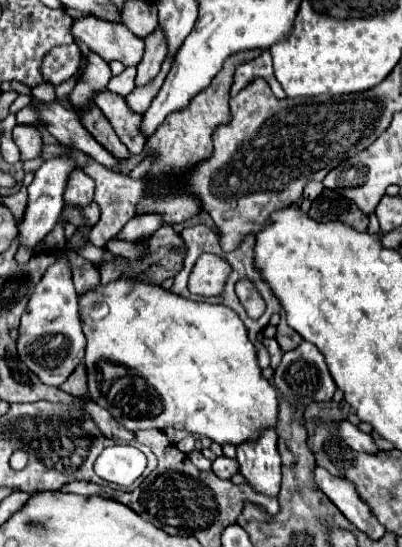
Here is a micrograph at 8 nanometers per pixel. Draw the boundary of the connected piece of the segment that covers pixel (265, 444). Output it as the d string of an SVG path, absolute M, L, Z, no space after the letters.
M264 430L256 442L244 442L236 448L240 474L256 492L266 496L278 496L280 492L282 464L280 464L276 440L278 436L274 430L268 430L268 432Z

